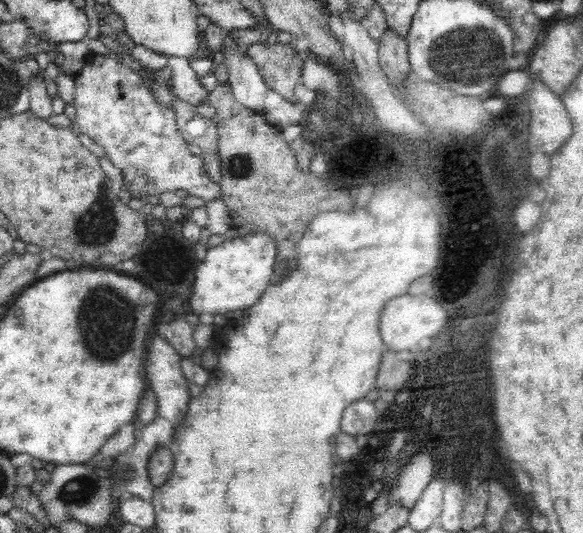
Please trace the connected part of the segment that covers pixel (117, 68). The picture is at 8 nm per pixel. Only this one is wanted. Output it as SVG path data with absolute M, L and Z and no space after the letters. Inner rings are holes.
M95 54L88 59L84 68L74 76L75 93L72 106L76 110L78 131L90 137L98 145L106 148L108 159L116 168L122 170L124 183L122 195L144 199L146 196L159 197L167 191L186 189L189 195L200 197L205 202L220 197L220 183L211 181L203 165L203 158L194 155L188 149L188 142L182 137L177 126L175 109L164 107L153 97L152 92L144 85L142 77L118 59Z

